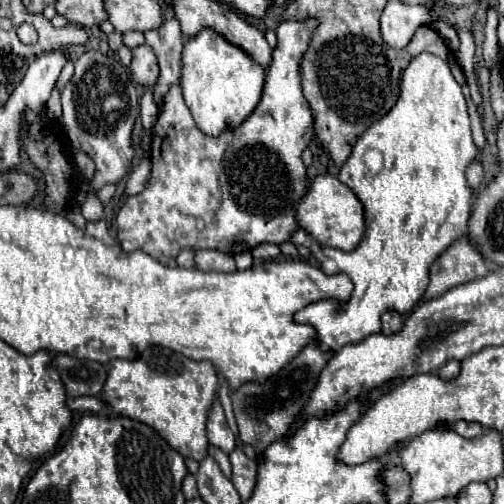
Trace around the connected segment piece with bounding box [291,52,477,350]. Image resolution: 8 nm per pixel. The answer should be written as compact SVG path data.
M421 52L403 70L401 92L395 106L359 136L351 156L339 172L339 180L357 194L365 208L367 228L361 244L351 252L343 252L317 244L303 230L295 232L291 238L294 244L304 245L313 252L323 272L343 272L355 284L351 300L343 306L339 306L335 300L325 300L309 304L295 314L297 322L315 326L323 350L341 350L347 344L361 342L363 338L381 330L379 318L383 310L399 310L401 314L405 314L421 300L423 290L427 288L427 266L431 266L431 258L435 258L435 254L441 254L467 230L473 192L465 180L465 170L475 160L475 156L477 146L471 138L469 108L461 84L453 78L447 60L429 52Z

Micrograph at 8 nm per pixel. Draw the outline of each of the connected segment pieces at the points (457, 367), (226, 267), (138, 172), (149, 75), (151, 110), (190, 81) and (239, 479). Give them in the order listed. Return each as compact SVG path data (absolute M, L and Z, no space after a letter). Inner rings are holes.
M449 360L445 366L439 368L439 378L443 378L443 380L455 380L459 376L459 372L461 372L461 364L455 362L455 360Z
M201 250L201 270L203 272L235 272L235 258L219 250Z
M143 158L129 174L129 180L127 180L127 186L125 186L125 194L127 196L133 196L133 194L139 194L147 182L149 182L149 174L151 174L151 160L149 158Z
M149 44L133 48L133 60L131 60L129 68L131 68L133 80L141 86L147 88L147 86L153 86L157 82L159 64L157 64L157 56Z
M147 88L143 98L141 98L141 120L143 120L143 128L147 132L153 130L153 122L157 118L157 112L159 110L157 110L157 104L153 100L153 88Z
M205 28L185 42L181 86L193 120L203 134L215 136L239 126L255 110L263 92L263 82L265 68L219 32Z
M237 446L231 454L231 466L233 466L233 476L231 476L231 482L235 484L241 500L245 502L253 488L255 488L255 482L257 482L257 462L249 456L245 456L245 452L241 450L241 446Z

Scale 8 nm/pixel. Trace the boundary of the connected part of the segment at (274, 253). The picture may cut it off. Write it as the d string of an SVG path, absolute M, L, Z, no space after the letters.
M263 243L253 248L251 254L255 259L269 260L280 255L281 251L277 244Z

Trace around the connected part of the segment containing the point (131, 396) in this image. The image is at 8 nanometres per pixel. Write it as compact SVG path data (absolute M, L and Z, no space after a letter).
M149 346L139 358L133 362L125 360L111 360L109 362L109 376L103 388L103 400L107 402L111 414L127 414L129 418L135 418L139 422L147 422L147 426L155 426L159 434L175 448L183 458L193 458L201 462L207 456L207 434L205 434L205 424L207 424L207 414L217 398L217 388L219 388L219 376L217 370L211 362L207 360L191 360L179 352L173 352L163 346Z

